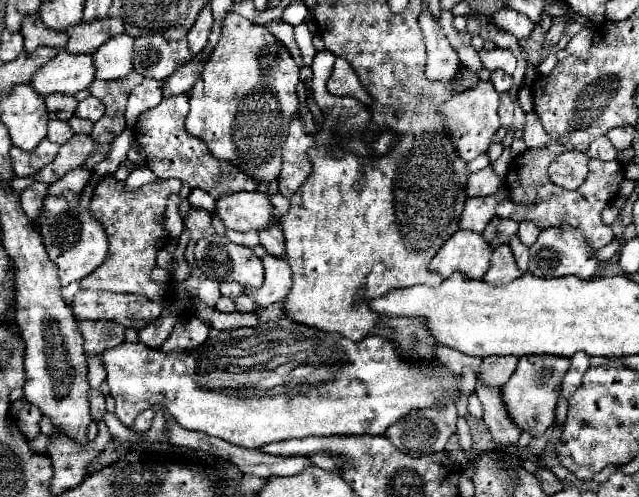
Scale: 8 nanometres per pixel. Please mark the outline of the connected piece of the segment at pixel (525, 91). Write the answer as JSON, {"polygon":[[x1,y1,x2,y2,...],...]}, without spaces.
{"polygon":[[521,86,517,90,517,100,519,100,519,104,521,104,521,108,523,108,525,114,533,112,533,92,531,92,529,86]]}

